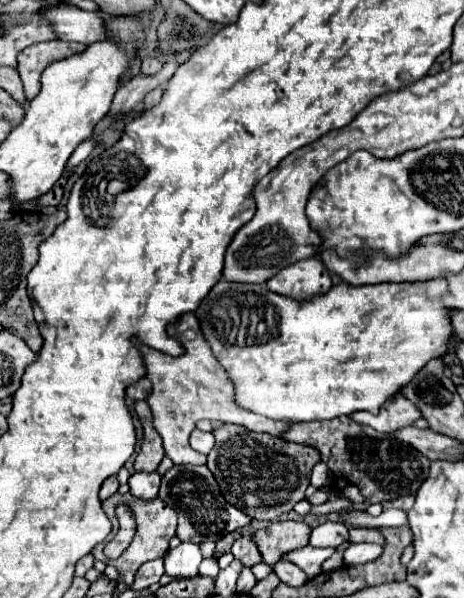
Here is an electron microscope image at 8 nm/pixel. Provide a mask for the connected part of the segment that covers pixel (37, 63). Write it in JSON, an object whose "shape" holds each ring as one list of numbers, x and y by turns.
{"shape":[[50,40,50,42,40,42,34,46,28,46,20,56,18,56,18,72,20,78,24,82,24,92,26,98,32,100,42,84,40,84,40,76,42,70,62,58,68,58,72,54,78,54,86,50,84,44,76,44,76,42,62,42,62,40]]}

